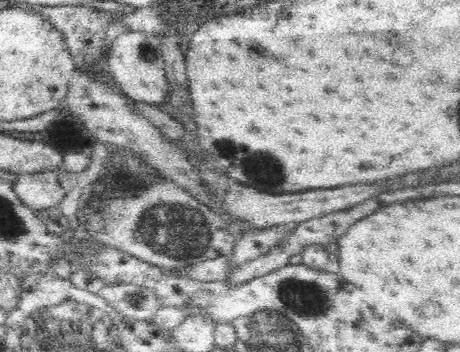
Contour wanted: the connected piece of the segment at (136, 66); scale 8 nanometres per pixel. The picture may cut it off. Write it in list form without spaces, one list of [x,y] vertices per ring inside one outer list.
[[[118,28],[112,49],[109,50],[109,63],[114,79],[120,83],[125,94],[146,109],[163,105],[169,93],[160,40],[161,38],[154,34]]]

